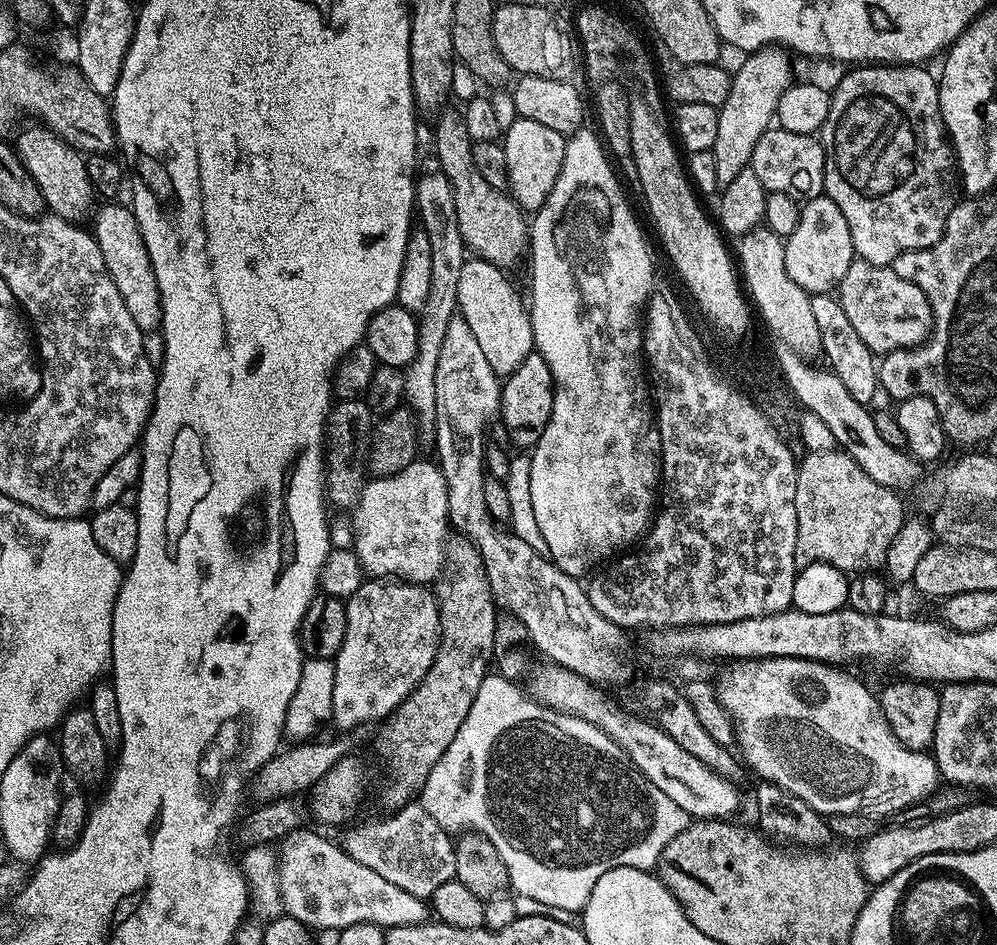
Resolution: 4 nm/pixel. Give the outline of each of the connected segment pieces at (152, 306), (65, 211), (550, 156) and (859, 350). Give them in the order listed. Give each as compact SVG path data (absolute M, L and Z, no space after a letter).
M108 202L100 213L97 211L94 235L102 250L102 262L106 262L106 270L110 278L114 278L114 286L118 286L118 294L122 294L122 302L126 302L126 310L130 310L130 318L138 322L140 331L148 333L160 328L160 291L154 278L154 270L150 254L142 242L140 224L131 207Z
M35 126L36 128L28 128L20 136L20 141L15 141L14 151L19 156L24 169L31 174L34 182L38 186L38 190L42 190L42 198L44 199L47 211L53 216L61 216L63 220L73 222L84 222L84 219L93 211L92 198L94 199L94 187L91 178L87 176L87 166L85 157L81 155L72 145L67 144L65 140L43 126Z
M516 119L514 126L503 133L502 147L506 154L508 171L507 191L525 213L535 214L546 202L558 174L562 170L564 141L558 130L549 130L538 122Z
M816 294L812 296L810 311L814 314L814 322L818 322L818 334L820 335L820 348L823 359L828 359L827 367L846 386L846 391L854 397L854 402L868 406L875 398L876 392L881 391L878 360L862 342L862 338L854 330L850 318L846 318L846 310L842 310L839 299L832 294Z

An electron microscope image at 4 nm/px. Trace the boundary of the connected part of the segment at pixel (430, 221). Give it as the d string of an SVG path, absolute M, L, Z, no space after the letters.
M439 170L422 172L414 180L416 185L414 212L418 217L419 227L424 228L426 238L430 238L430 292L426 294L426 302L418 314L417 352L414 354L413 360L403 369L403 403L412 413L418 425L419 443L432 446L436 443L434 378L438 370L438 354L442 354L442 338L446 338L446 326L450 324L452 317L458 312L456 306L458 278L462 275L466 249L462 230L458 230L458 206L454 206L454 190L450 178L445 172Z

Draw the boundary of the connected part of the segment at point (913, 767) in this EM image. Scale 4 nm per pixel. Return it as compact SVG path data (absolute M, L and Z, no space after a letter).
M762 658L761 660L737 660L721 668L724 669L720 672L720 681L718 679L715 681L714 689L717 699L720 700L720 705L723 706L729 719L732 720L734 744L743 763L751 771L753 768L760 775L761 781L782 786L782 790L794 794L794 798L802 798L802 802L806 802L814 811L825 817L831 818L843 812L859 812L872 806L868 804L874 803L875 800L884 800L887 796L902 791L903 788L905 801L919 802L938 786L935 759L927 751L908 748L902 742L898 742L898 738L894 738L894 734L882 714L877 693L871 692L858 677L851 676L848 670L843 667L823 664L817 660L803 660L802 658Z

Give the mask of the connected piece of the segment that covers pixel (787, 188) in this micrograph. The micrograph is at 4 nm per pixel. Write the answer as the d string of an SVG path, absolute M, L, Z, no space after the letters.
M769 126L758 138L750 161L765 193L781 192L798 202L812 200L824 190L824 145L815 135L790 134L790 130Z

